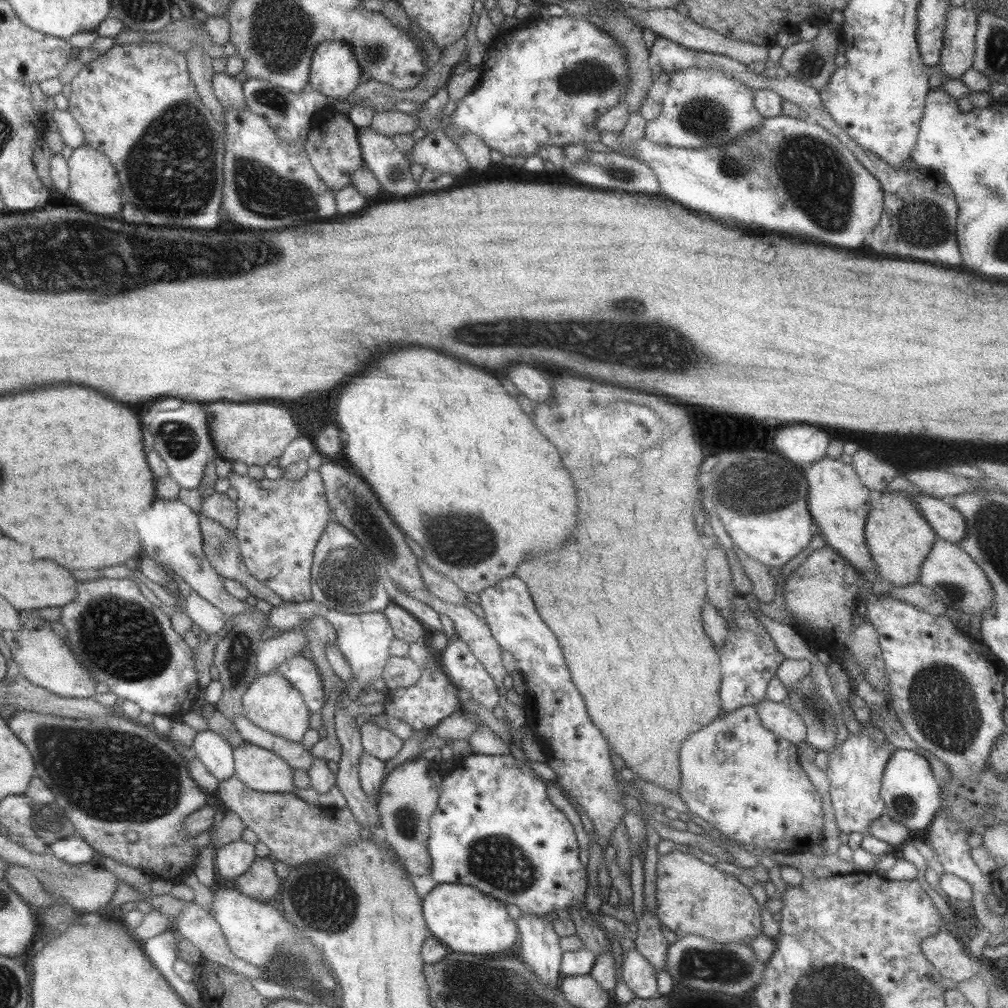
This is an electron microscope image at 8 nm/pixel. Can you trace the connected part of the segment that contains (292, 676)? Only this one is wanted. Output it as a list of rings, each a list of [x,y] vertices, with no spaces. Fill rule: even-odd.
[[[295,653],[283,661],[277,670],[295,690],[299,691],[310,713],[321,710],[325,702],[325,693],[313,661]]]

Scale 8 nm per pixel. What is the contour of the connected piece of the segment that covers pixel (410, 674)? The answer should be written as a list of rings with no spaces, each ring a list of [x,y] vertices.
[[[390,656],[380,672],[387,691],[417,684],[420,667],[407,657]]]

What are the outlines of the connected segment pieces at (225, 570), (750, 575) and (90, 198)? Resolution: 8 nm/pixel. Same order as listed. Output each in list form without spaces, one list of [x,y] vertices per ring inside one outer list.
[[[201,510],[197,512],[197,516],[202,534],[202,552],[219,576],[240,582],[251,596],[265,600],[272,607],[287,601],[271,592],[265,584],[261,584],[247,572],[233,531],[229,531],[215,520],[205,518]]]
[[[733,544],[736,558],[738,558],[745,575],[752,585],[752,594],[760,601],[769,603],[775,596],[776,578],[769,575],[769,569],[757,560],[753,560]]]
[[[79,145],[72,149],[70,157],[66,160],[68,164],[69,188],[64,194],[67,196],[65,200],[69,200],[71,204],[75,202],[79,208],[83,208],[85,212],[95,212],[101,216],[113,216],[121,212],[121,185],[117,180],[116,170],[113,168],[109,159],[103,154],[91,148],[89,145]]]

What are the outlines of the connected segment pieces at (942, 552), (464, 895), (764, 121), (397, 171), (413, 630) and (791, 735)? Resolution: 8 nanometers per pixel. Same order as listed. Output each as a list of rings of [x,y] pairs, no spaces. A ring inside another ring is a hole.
[[[935,538],[931,551],[920,564],[918,582],[930,588],[945,606],[960,610],[977,620],[981,612],[993,604],[993,589],[981,567],[959,546],[941,538]]]
[[[441,883],[422,899],[423,918],[430,935],[449,950],[463,954],[500,954],[511,948],[517,938],[516,922],[505,910],[505,904],[493,896],[482,894],[477,888]]]
[[[783,113],[779,116],[771,116],[771,118],[761,118],[761,124],[759,128],[753,128],[749,130],[747,134],[741,134],[737,136],[733,142],[727,142],[727,144],[721,146],[705,146],[705,148],[675,148],[665,146],[659,143],[651,142],[645,137],[637,140],[637,143],[623,143],[619,132],[615,131],[601,131],[599,137],[599,143],[607,146],[611,151],[616,153],[627,154],[639,160],[641,164],[647,164],[657,182],[659,182],[660,196],[665,196],[683,205],[689,210],[701,210],[701,212],[707,212],[711,214],[713,218],[733,218],[737,220],[737,224],[745,224],[745,226],[759,226],[759,228],[765,228],[765,230],[771,230],[771,232],[787,232],[787,234],[801,234],[801,236],[807,236],[807,238],[815,238],[819,242],[825,242],[825,244],[831,244],[831,246],[843,246],[843,248],[857,248],[864,244],[864,240],[873,230],[873,227],[877,225],[881,218],[881,211],[883,210],[883,191],[877,179],[861,166],[861,163],[854,158],[854,154],[843,144],[836,136],[829,134],[825,128],[817,126],[817,124],[808,120],[799,120],[791,116],[787,116]]]
[[[367,126],[357,129],[362,162],[373,173],[380,190],[395,197],[418,194],[417,183],[411,177],[407,157],[393,145],[391,137],[379,134]]]
[[[393,603],[385,606],[381,613],[389,621],[389,627],[393,629],[393,636],[405,640],[405,642],[422,642],[425,636],[425,628],[405,609]]]
[[[764,698],[757,704],[759,722],[779,738],[797,745],[805,739],[805,725],[800,716],[785,702],[773,702]]]

